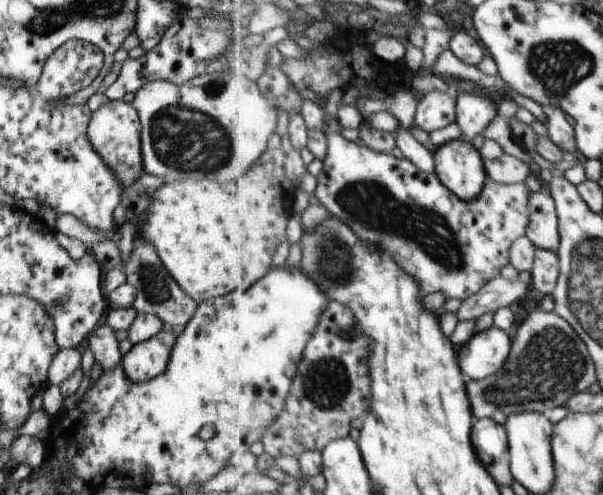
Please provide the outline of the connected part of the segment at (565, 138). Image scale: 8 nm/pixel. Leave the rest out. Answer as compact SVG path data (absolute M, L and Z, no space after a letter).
M547 105L544 111L548 116L549 138L558 146L562 153L572 153L579 151L575 138L575 126L568 122L568 118L564 116L564 112L554 105Z

